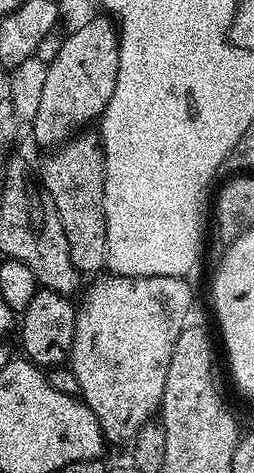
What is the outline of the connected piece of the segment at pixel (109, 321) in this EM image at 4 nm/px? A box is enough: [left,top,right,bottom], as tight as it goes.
[69,274,191,445]

